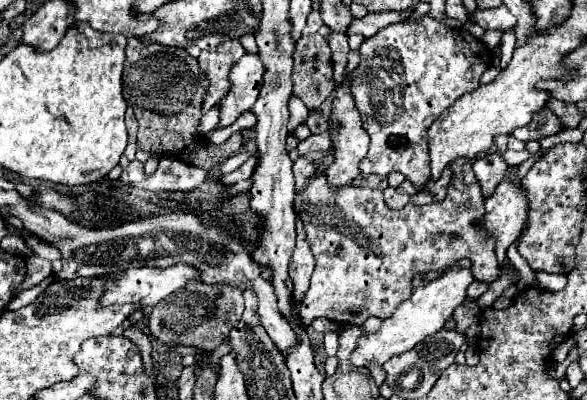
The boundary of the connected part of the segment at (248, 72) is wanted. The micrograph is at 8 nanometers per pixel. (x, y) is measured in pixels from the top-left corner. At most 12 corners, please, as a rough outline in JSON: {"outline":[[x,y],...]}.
{"outline":[[259,54],[231,68],[219,124],[233,124],[255,104],[263,78]]}

